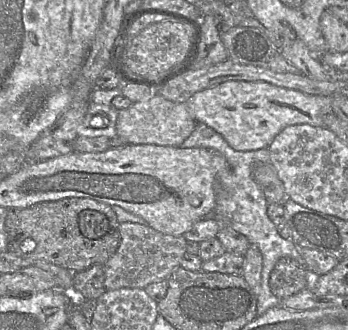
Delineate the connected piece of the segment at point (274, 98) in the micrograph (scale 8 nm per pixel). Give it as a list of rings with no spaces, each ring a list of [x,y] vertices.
[[[227,81],[196,92],[185,105],[195,119],[221,134],[238,151],[267,148],[287,126],[309,124],[325,127],[332,97],[306,94],[263,81]]]

